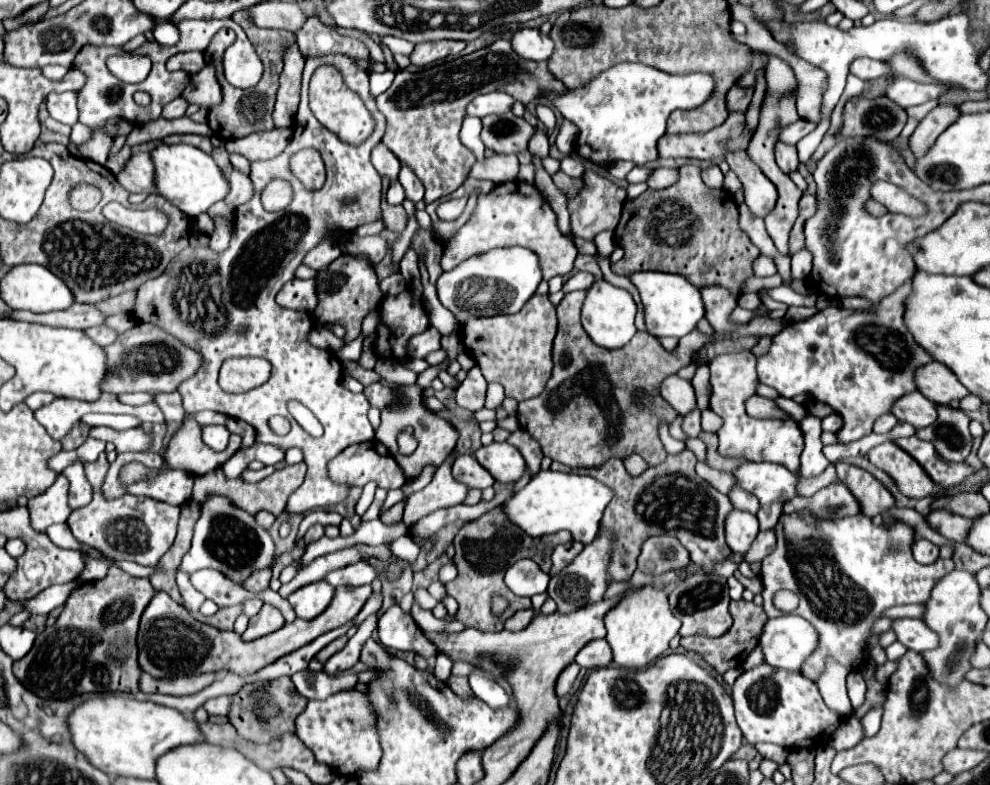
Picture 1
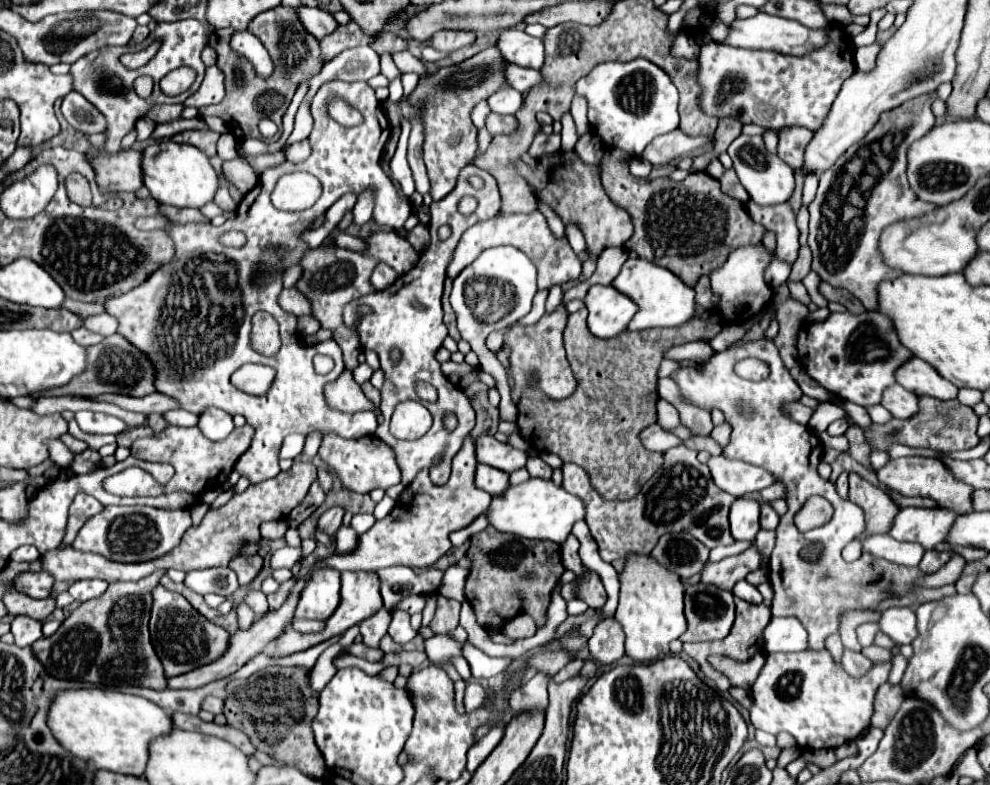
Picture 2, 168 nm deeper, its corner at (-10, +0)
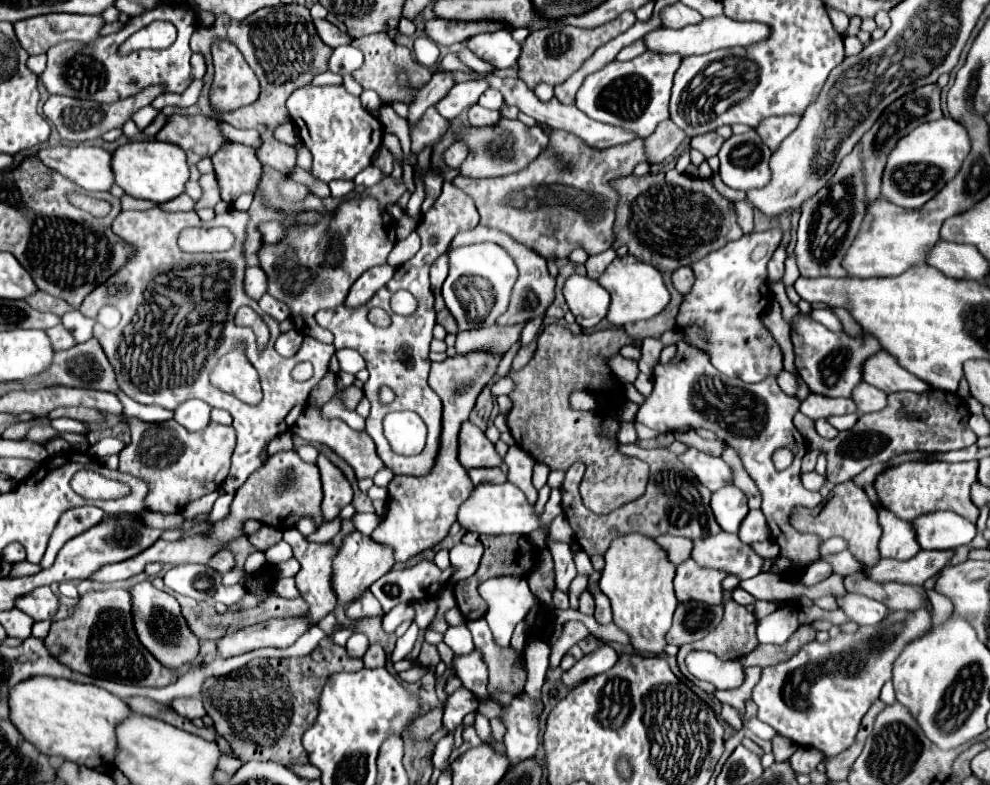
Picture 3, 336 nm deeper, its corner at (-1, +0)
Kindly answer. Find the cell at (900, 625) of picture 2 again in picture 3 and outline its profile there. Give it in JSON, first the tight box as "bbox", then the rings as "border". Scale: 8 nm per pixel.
{"bbox":[837,593,891,625],"border":[[[845,593],[843,597],[837,597],[837,601],[841,611],[845,611],[849,619],[859,625],[877,625],[891,613],[881,601],[869,599],[859,593]]]}

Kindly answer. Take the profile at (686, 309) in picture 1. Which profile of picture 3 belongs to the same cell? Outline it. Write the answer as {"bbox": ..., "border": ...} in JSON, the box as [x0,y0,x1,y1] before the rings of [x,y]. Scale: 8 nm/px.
{"bbox":[599,255,671,327],"border":[[[625,255],[623,259],[617,257],[607,267],[607,271],[599,277],[599,285],[605,287],[611,295],[611,307],[609,307],[607,321],[615,327],[623,327],[625,323],[635,323],[635,321],[647,321],[659,315],[671,301],[671,295],[665,287],[661,273],[655,267],[635,259],[633,255]]]}

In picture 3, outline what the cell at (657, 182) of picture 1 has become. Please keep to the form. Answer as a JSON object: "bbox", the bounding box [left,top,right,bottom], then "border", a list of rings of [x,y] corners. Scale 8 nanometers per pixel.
{"bbox":[691,131,725,159],"border":[[[709,131],[709,133],[703,133],[703,135],[693,137],[691,139],[691,147],[697,149],[697,151],[701,151],[705,155],[705,159],[709,159],[709,157],[713,157],[713,155],[719,153],[723,141],[725,139],[721,135],[717,135],[715,131]]]}

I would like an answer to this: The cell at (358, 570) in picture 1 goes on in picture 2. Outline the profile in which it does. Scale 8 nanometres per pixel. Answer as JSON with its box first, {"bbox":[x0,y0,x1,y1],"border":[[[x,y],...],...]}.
{"bbox":[378,567,444,609],"border":[[[386,567],[380,569],[378,575],[380,575],[380,591],[384,607],[394,609],[404,597],[438,593],[444,571],[430,567],[422,573],[416,573],[410,567]]]}

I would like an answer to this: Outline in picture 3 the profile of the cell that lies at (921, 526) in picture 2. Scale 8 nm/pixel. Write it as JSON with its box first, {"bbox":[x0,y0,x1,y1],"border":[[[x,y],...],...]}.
{"bbox":[879,509,921,559],"border":[[[879,509],[879,523],[883,527],[883,535],[879,543],[881,557],[911,559],[921,551],[921,545],[917,541],[917,533],[911,521],[899,519],[889,509]]]}

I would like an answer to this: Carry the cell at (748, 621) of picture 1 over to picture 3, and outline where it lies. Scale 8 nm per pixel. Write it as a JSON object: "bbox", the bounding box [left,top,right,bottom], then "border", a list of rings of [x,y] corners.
{"bbox":[677,599,759,693],"border":[[[733,599],[725,601],[725,615],[723,615],[723,621],[717,625],[717,629],[711,631],[711,635],[707,635],[705,639],[701,639],[701,641],[697,641],[697,643],[689,643],[689,645],[681,645],[681,647],[679,647],[677,663],[679,663],[681,673],[683,673],[687,679],[691,679],[697,687],[701,687],[703,691],[707,691],[707,693],[715,693],[715,687],[713,687],[711,683],[707,683],[707,681],[699,681],[697,677],[693,677],[693,675],[687,671],[687,667],[685,667],[685,657],[687,657],[687,653],[697,651],[697,649],[705,649],[705,651],[715,653],[715,655],[721,657],[721,659],[741,659],[743,655],[751,653],[751,651],[757,647],[757,643],[759,643],[757,637],[755,637],[755,627],[757,627],[757,619],[755,619],[755,615],[753,615],[751,611],[747,611],[743,605],[735,603]]]}

